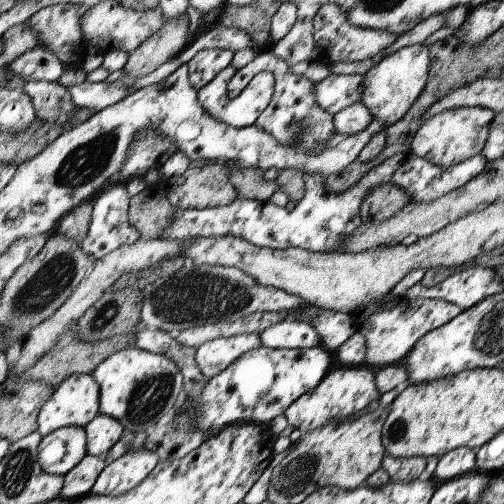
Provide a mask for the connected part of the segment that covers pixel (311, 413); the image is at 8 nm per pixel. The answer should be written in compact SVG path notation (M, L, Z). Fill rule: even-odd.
M364 366L334 368L322 379L322 382L309 393L304 393L285 411L284 416L290 426L298 428L302 433L322 428L335 419L347 419L370 406L373 401L380 400L381 392L375 383L375 373Z

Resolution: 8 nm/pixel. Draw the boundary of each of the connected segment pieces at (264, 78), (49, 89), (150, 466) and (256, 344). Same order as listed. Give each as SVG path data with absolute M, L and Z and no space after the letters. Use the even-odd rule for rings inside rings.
M231 64L223 68L222 72L219 72L214 80L211 80L204 88L197 90L197 97L208 115L213 116L224 124L228 124L228 126L242 128L252 126L260 114L262 114L262 111L268 108L268 104L270 104L274 94L275 80L271 72L262 71L250 80L249 84L236 98L228 98L226 86L228 86L228 80L232 79L236 71L237 69Z
M26 81L23 91L30 96L36 117L44 122L68 120L72 112L78 108L72 102L68 88L58 82Z
M148 448L127 452L104 467L89 494L118 496L136 488L158 464L160 456Z
M241 334L230 338L215 338L201 344L196 351L196 364L200 372L208 378L218 376L242 354L262 347L259 334Z

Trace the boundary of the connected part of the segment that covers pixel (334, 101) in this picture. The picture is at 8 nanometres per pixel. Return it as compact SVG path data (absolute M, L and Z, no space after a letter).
M330 74L314 86L314 98L320 108L335 115L351 104L362 100L362 82L364 74L337 75Z

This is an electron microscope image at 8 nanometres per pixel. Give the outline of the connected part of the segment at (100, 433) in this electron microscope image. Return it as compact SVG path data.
M98 413L94 420L85 426L87 454L104 456L122 438L124 428L118 420Z

